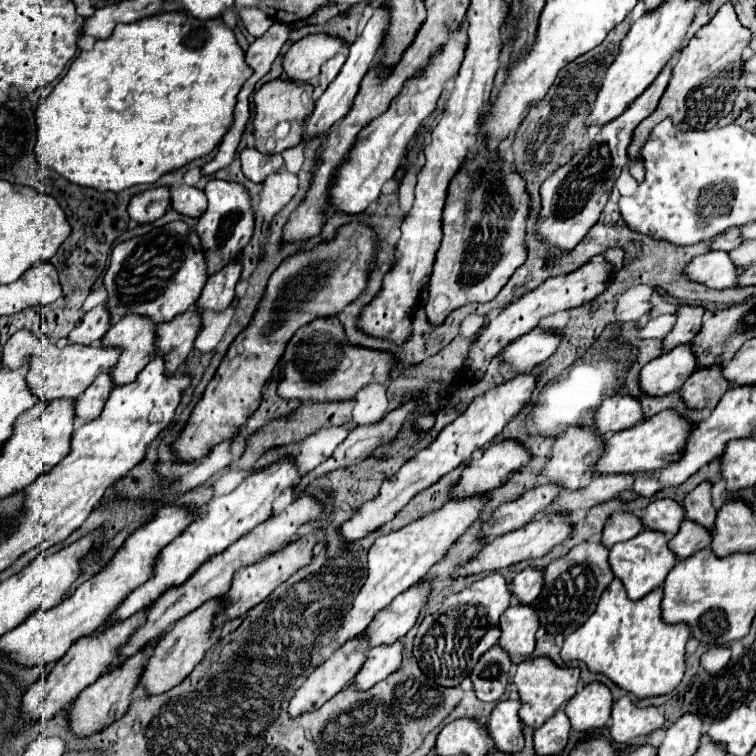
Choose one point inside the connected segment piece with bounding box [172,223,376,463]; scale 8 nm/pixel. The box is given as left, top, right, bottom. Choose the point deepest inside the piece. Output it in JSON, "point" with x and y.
{"point":[308,286]}

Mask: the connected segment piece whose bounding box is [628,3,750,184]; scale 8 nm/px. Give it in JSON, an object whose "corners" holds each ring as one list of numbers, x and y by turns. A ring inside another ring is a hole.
{"corners":[[726,3,720,7,716,17,704,25,692,39,690,43,680,51,678,61,676,61,676,71,672,69,672,79,668,89,664,91,660,105,640,127,636,127,632,143,628,147,628,157,632,159,630,165,630,175,642,183,645,177,644,161,640,155,640,147,648,141,650,131,664,119,672,119,682,131,688,129,712,129,716,123,726,117,732,111,732,97,742,89,742,53,744,49,748,51,748,41,750,41,750,31,740,25,732,3]]}

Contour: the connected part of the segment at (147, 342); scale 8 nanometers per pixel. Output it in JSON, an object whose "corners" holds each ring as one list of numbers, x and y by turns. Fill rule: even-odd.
{"corners":[[128,315,112,325,102,345,122,349,120,359,110,369,114,385,126,385,136,379,136,375,148,365,152,355,156,355,156,325,140,315]]}

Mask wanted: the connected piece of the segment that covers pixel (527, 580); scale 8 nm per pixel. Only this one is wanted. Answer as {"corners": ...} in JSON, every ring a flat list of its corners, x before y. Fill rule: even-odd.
{"corners":[[526,567,522,573,518,573,514,577,510,591,512,591,512,597,516,599,516,603,530,605,542,591,542,573,534,567]]}

